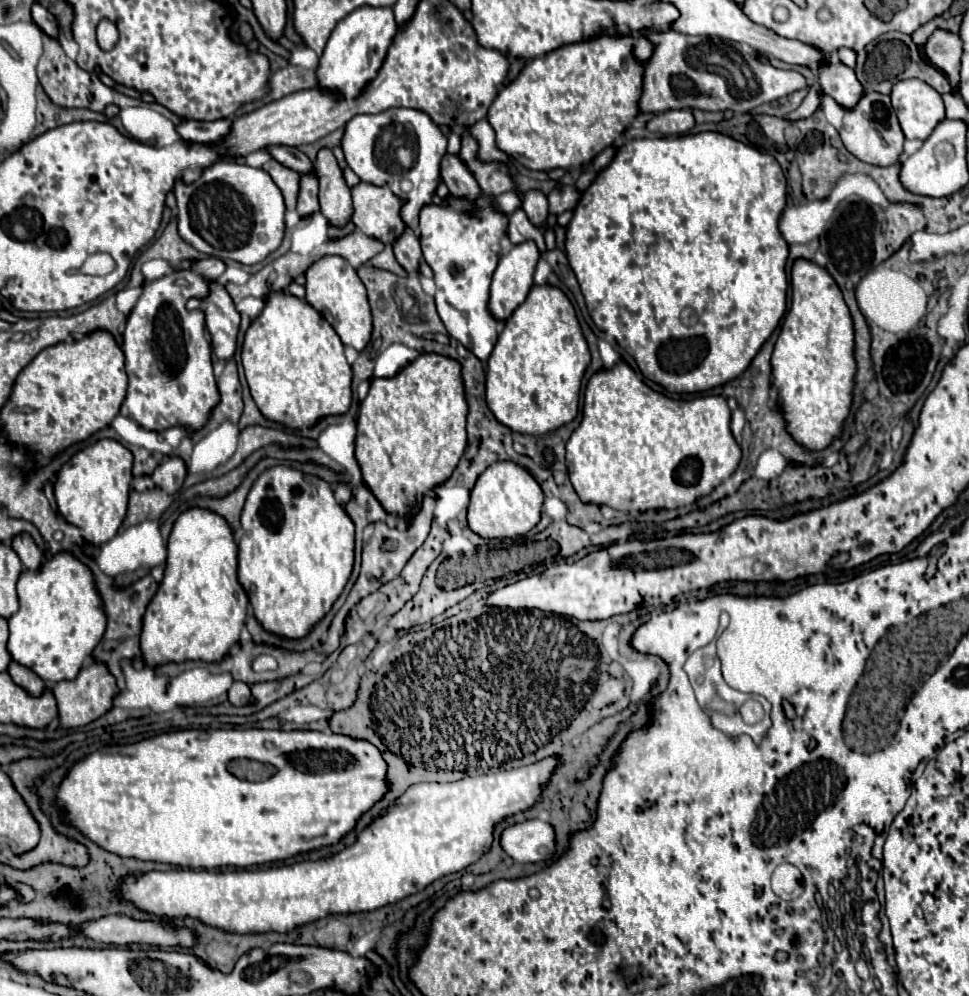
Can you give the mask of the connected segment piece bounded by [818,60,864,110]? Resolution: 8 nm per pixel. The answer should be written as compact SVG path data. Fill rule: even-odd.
M834 60L834 62L838 62L834 70L822 70L822 74L818 74L820 88L822 92L826 92L826 96L834 98L844 110L852 110L862 98L864 88L858 82L854 70L844 66L840 60Z

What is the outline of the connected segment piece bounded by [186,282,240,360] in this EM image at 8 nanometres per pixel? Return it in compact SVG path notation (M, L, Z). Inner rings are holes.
M218 282L208 284L206 298L190 298L188 310L204 312L204 326L212 338L212 352L220 360L230 360L236 352L236 338L240 328L240 314L226 292Z

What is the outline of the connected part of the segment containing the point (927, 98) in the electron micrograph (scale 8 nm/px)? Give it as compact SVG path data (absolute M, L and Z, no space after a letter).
M902 80L894 86L892 106L908 140L926 140L946 118L942 96L918 80Z

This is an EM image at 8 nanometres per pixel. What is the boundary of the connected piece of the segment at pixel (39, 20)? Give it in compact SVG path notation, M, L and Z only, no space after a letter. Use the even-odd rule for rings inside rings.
M34 2L32 6L32 20L52 38L58 38L58 20L40 4L40 2Z

